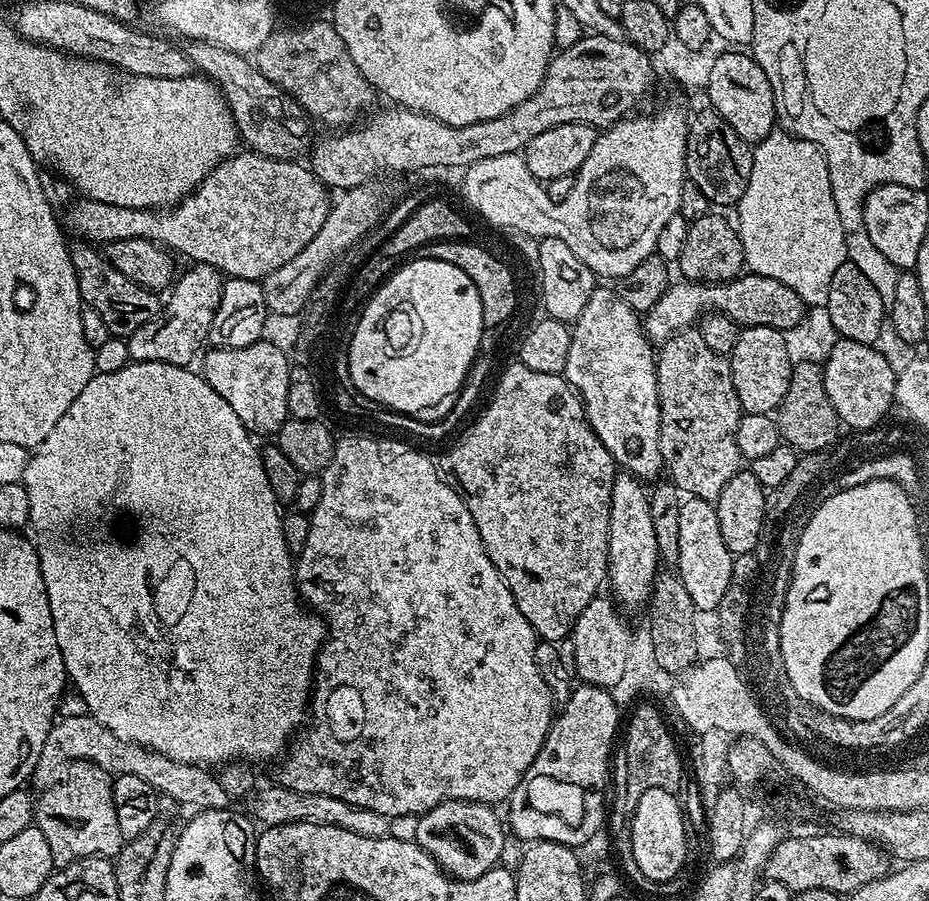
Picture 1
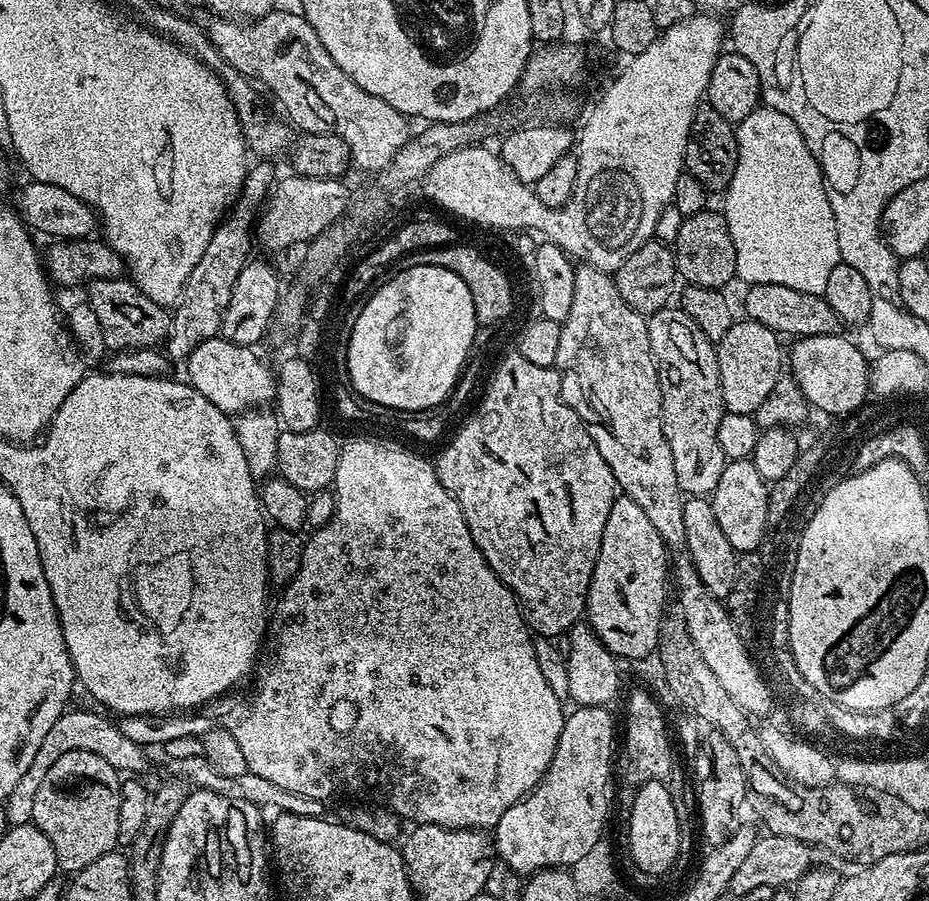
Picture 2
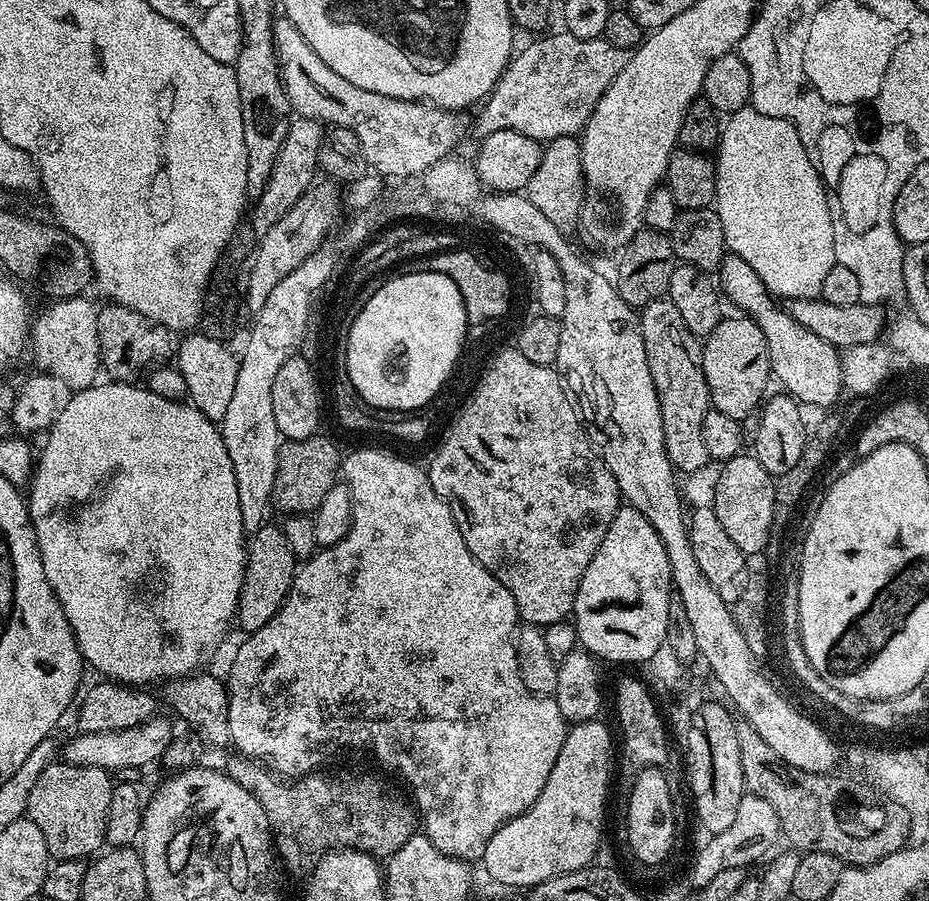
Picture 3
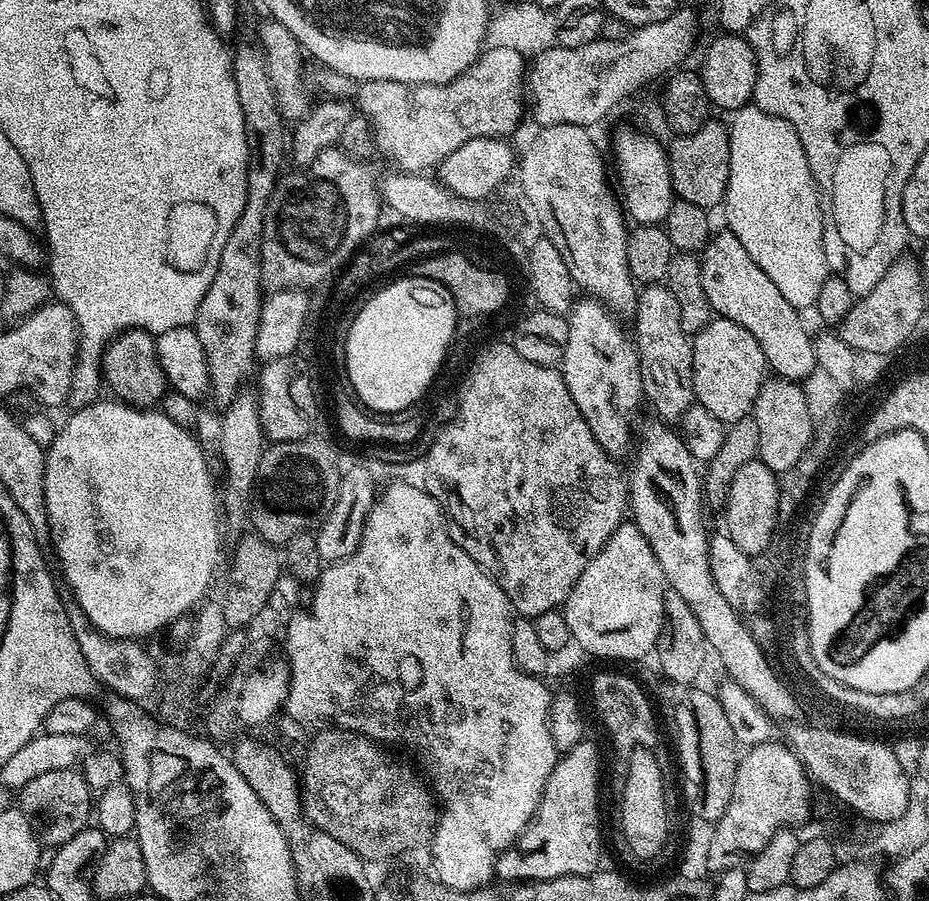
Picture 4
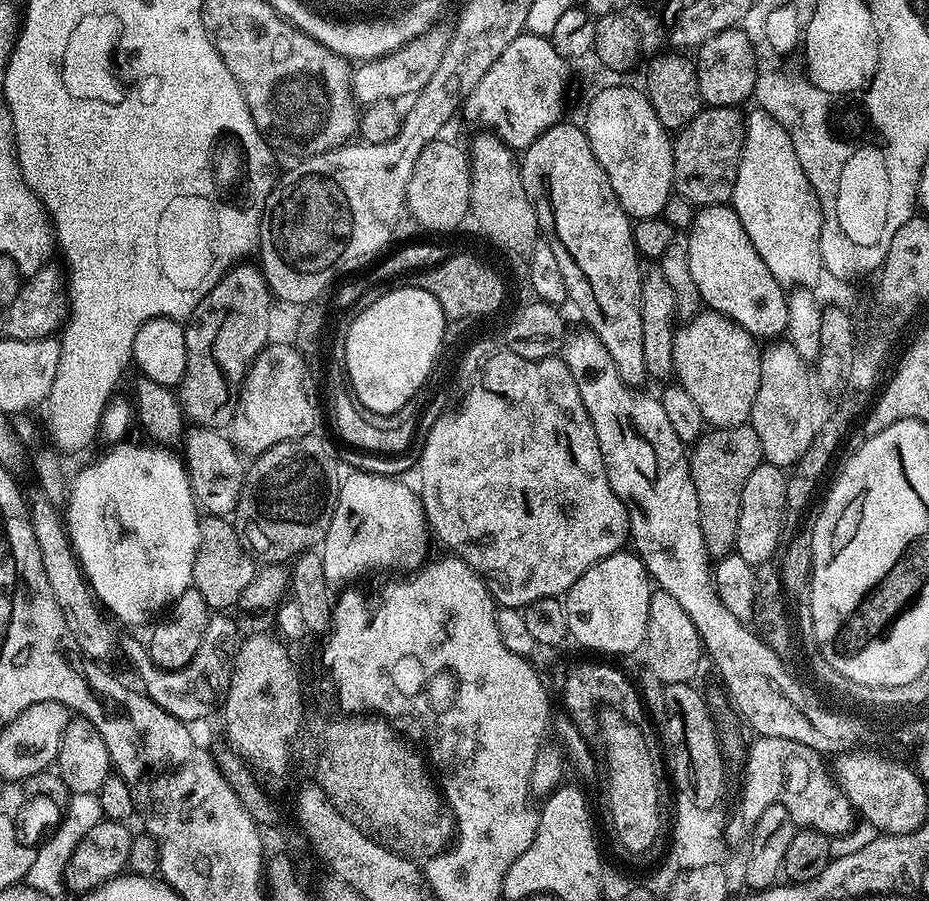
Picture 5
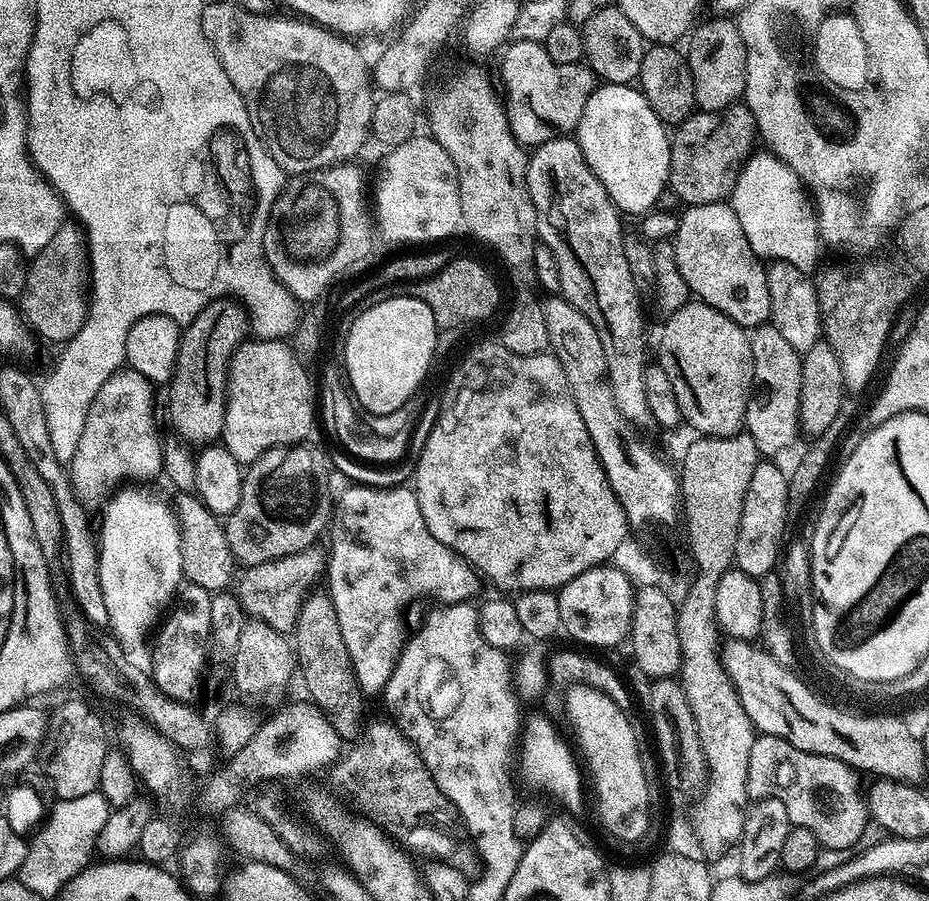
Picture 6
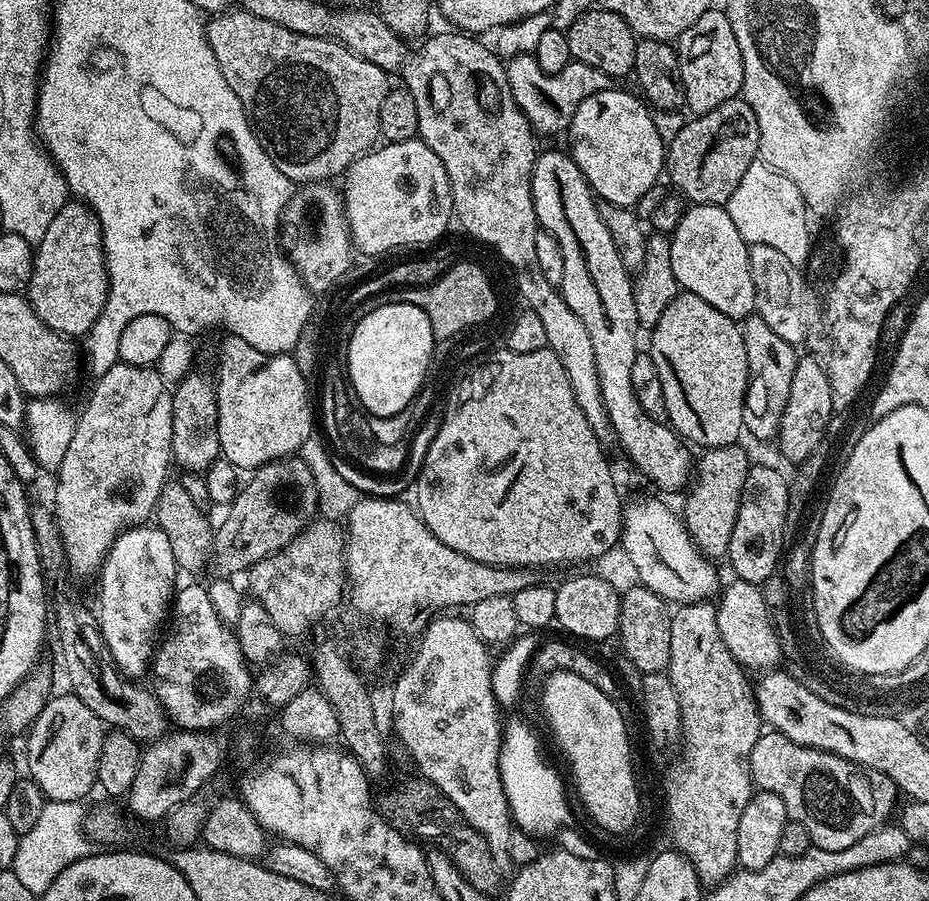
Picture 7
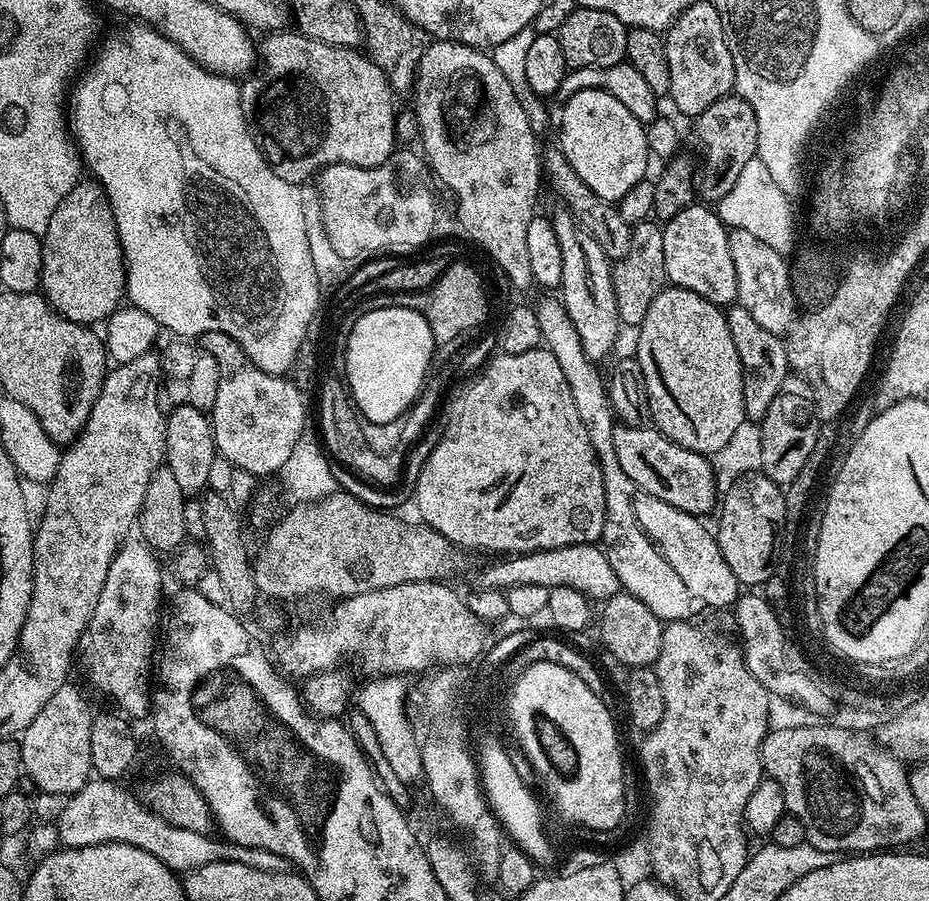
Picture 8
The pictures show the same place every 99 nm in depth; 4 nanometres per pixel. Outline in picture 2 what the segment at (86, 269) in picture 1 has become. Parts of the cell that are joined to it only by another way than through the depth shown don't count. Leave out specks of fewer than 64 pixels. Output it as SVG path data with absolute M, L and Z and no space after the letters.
M98 279L87 285L87 303L97 315L107 351L153 348L161 345L171 328L171 313L161 304L146 296L131 279Z

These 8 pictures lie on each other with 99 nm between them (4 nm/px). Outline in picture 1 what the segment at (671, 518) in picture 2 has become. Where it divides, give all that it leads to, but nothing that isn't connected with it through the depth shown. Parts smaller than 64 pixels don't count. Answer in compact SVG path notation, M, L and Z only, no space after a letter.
M598 286L590 294L582 314L571 325L570 350L566 353L563 377L576 390L584 404L594 434L610 450L613 460L623 471L635 476L641 482L655 481L664 468L660 449L660 403L656 381L656 356L653 343L648 339L641 317L626 302L622 302L619 291L612 292Z

